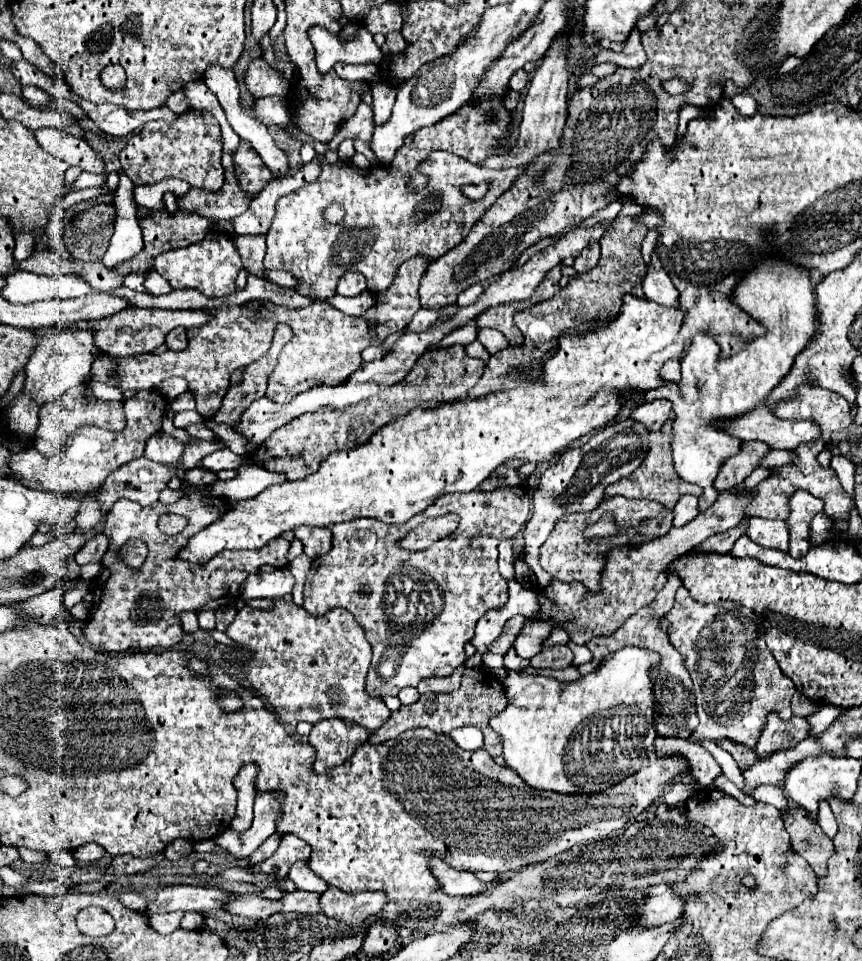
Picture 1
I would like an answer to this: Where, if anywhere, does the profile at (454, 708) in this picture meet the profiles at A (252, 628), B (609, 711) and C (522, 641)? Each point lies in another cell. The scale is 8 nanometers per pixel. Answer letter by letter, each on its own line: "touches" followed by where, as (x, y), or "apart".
A: touches (382, 723)
B: touches (497, 712)
C: apart

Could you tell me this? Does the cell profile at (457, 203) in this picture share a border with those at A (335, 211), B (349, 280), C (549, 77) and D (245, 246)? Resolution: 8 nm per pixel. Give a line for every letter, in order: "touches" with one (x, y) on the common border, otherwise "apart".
A: touches (331, 204)
B: touches (339, 279)
C: touches (500, 169)
D: touches (264, 253)

